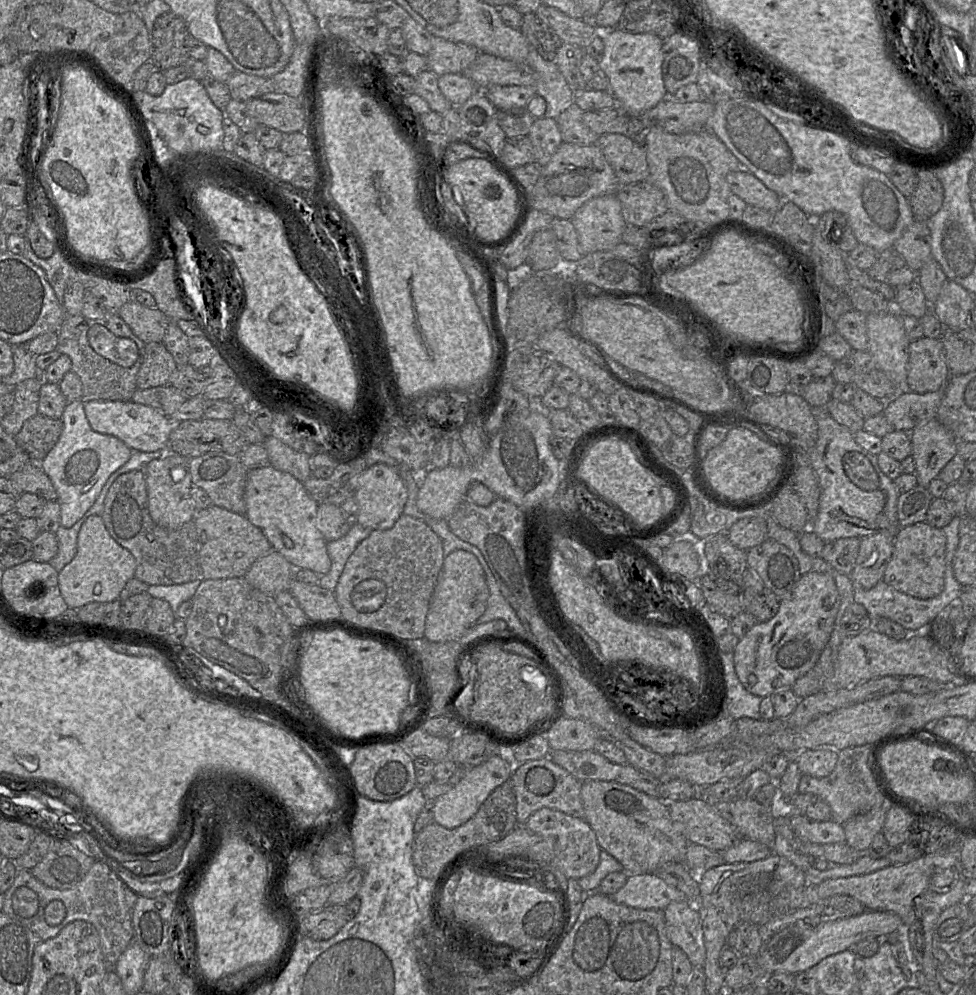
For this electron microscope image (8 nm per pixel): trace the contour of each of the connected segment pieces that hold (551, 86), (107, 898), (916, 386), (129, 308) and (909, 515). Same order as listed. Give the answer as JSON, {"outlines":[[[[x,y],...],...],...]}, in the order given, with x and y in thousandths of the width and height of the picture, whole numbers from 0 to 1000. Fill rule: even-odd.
{"outlines":[[[[543,46],[539,63],[549,74],[549,93],[559,102],[557,118],[571,120],[588,103],[589,94],[570,63],[557,59],[547,47]]],[[[95,867],[87,881],[72,893],[52,892],[37,883],[29,873],[18,873],[11,891],[4,897],[2,917],[29,933],[43,946],[56,942],[69,929],[75,926],[85,925],[93,928],[102,940],[105,958],[112,974],[117,972],[136,945],[136,915],[130,909],[128,888],[110,869],[101,867]]],[[[963,341],[932,343],[928,391],[938,395],[965,392],[973,380]]],[[[139,303],[128,305],[121,317],[149,346],[166,344],[174,325],[163,311],[149,309]]],[[[940,487],[924,495],[919,503],[919,520],[922,530],[949,525],[949,518],[957,499],[950,490]]]]}

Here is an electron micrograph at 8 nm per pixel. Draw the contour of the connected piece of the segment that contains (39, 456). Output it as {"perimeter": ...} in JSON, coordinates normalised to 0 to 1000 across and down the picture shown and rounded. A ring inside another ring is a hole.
{"perimeter":[[[38,415],[24,425],[14,440],[34,464],[42,464],[56,448],[63,435],[63,422]]]}

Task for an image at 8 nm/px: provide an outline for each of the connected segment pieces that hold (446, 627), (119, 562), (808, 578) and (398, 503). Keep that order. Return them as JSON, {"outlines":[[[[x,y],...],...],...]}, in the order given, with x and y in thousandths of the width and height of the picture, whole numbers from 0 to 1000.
{"outlines":[[[[466,553],[454,563],[444,597],[441,602],[436,619],[434,640],[442,645],[459,645],[470,643],[482,631],[489,628],[489,622],[494,619],[499,610],[501,592],[497,577],[489,561],[476,553]]],[[[93,518],[81,533],[76,561],[59,575],[60,593],[70,611],[74,612],[93,605],[116,605],[122,602],[129,586],[138,579],[138,573],[136,558],[115,541],[103,518]]],[[[822,578],[809,599],[800,602],[794,619],[777,625],[757,642],[751,654],[752,670],[762,691],[780,702],[810,692],[837,666],[852,637],[859,612],[860,597],[852,578]]],[[[386,465],[376,469],[366,482],[363,501],[368,508],[366,526],[381,533],[401,531],[413,517],[418,502],[416,484],[410,476],[409,468]]]]}

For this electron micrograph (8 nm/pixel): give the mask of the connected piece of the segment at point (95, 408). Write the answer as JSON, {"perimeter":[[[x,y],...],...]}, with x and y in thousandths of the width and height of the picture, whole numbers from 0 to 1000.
{"perimeter":[[[94,402],[86,403],[86,412],[96,433],[122,440],[136,454],[173,454],[172,442],[178,425],[159,410],[137,403]]]}

